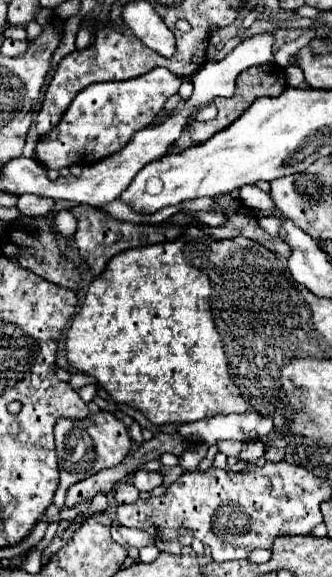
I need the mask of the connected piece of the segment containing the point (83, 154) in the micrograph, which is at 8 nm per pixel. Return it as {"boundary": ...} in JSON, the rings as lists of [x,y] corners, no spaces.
{"boundary":[[[155,68],[133,80],[87,86],[74,98],[55,130],[41,136],[37,144],[37,160],[45,168],[61,170],[73,164],[91,166],[101,158],[119,152],[135,132],[147,128],[155,120],[165,100],[177,94],[179,86],[181,78],[163,68]]]}

